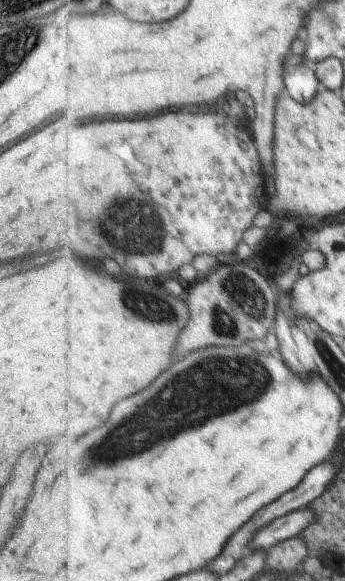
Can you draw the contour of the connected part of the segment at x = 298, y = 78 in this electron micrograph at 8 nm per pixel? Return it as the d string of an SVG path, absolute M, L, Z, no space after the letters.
M298 65L295 70L288 70L285 78L287 94L303 104L312 103L321 88L321 82L311 65Z

